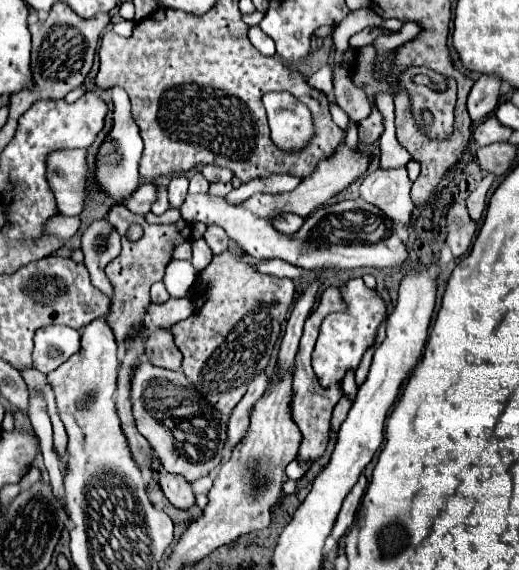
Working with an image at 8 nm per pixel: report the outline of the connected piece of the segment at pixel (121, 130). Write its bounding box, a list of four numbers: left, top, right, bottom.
[94,87,144,201]

